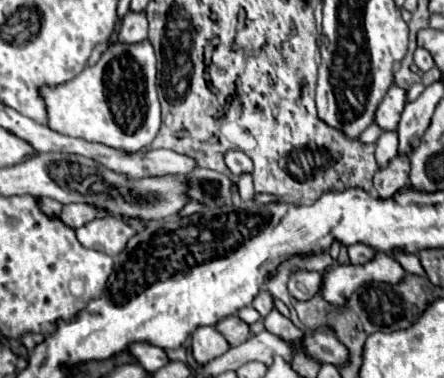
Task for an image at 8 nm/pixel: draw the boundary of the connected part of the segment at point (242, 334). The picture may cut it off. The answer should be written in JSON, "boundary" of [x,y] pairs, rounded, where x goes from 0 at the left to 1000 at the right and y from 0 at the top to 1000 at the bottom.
{"boundary":[[[511,836],[493,847],[484,868],[507,889],[516,915],[538,915],[538,905],[552,905],[561,894],[561,862],[534,836]]]}

